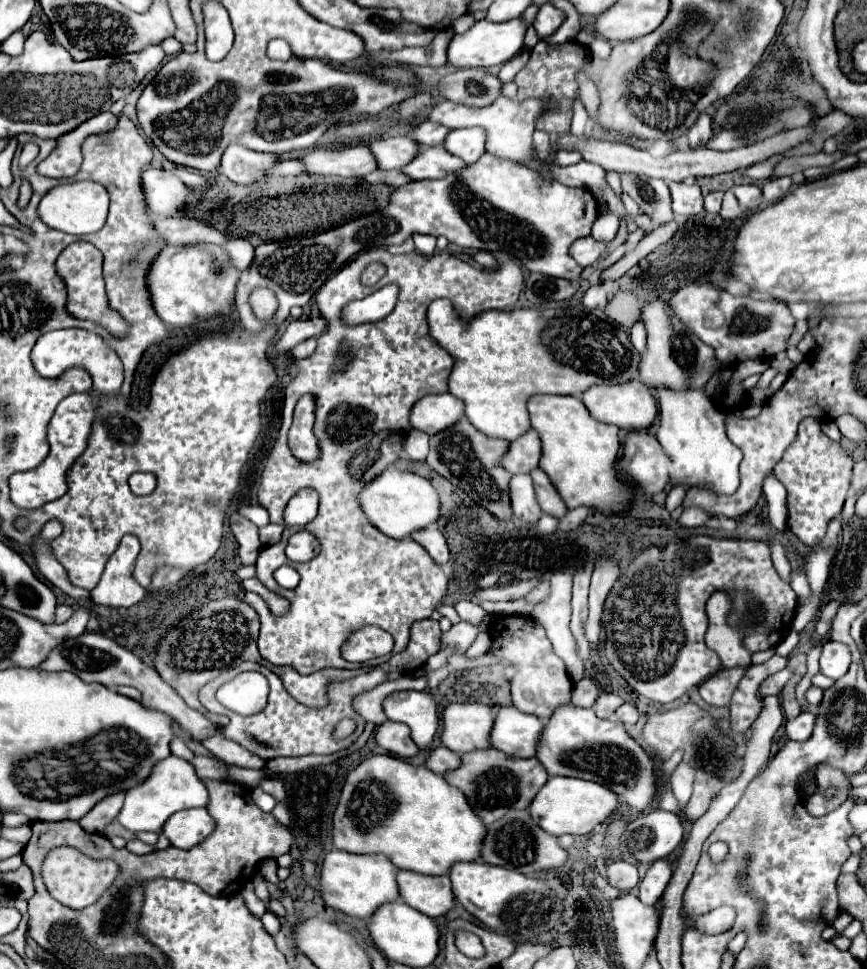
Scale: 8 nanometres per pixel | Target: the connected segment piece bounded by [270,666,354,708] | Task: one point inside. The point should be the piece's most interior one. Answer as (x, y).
(310, 690)

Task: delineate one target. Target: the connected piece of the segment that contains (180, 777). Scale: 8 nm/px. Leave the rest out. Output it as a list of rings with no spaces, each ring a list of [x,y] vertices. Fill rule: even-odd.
[[[168,756],[166,760],[156,764],[146,782],[126,792],[124,808],[116,820],[130,832],[140,832],[140,830],[158,832],[174,812],[184,808],[204,808],[206,804],[208,804],[208,790],[204,782],[198,778],[194,766],[184,758]]]

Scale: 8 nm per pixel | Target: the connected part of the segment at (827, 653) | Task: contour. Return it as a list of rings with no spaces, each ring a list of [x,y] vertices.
[[[824,642],[820,656],[820,672],[828,678],[842,678],[850,666],[850,648],[842,642]]]

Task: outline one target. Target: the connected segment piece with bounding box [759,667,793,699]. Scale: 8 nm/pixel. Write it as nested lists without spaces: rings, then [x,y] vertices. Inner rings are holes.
[[[787,667],[768,676],[759,687],[760,698],[764,699],[769,695],[780,693],[782,688],[786,685],[786,682],[788,682],[792,676],[792,672]]]

